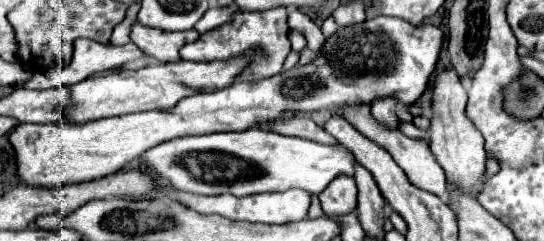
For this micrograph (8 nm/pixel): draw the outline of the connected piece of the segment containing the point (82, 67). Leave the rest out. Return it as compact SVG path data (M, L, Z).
M77 38L74 43L71 64L67 64L63 68L55 68L55 70L39 70L23 86L25 88L33 88L33 90L45 90L45 88L55 88L55 86L73 86L73 84L89 78L95 72L105 72L105 70L119 68L125 62L137 60L141 56L143 56L143 52L137 46L131 46L131 44L129 46L105 46L105 44L99 44L99 42L89 40L89 38Z

